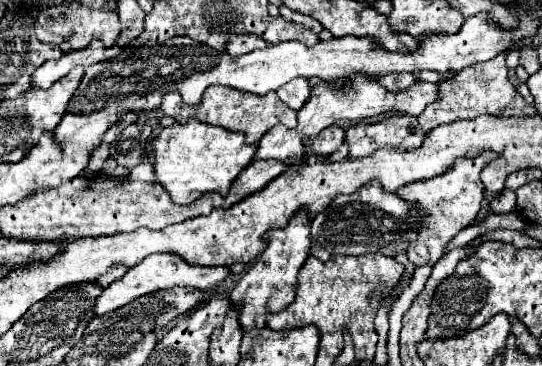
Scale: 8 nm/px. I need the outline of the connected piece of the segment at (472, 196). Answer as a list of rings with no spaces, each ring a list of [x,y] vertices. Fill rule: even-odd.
[[[483,151],[477,157],[457,159],[453,169],[447,169],[445,173],[441,173],[433,179],[425,179],[425,181],[417,181],[413,185],[405,185],[399,191],[399,195],[403,195],[403,199],[409,199],[411,203],[417,203],[415,213],[411,217],[411,219],[419,221],[417,239],[411,241],[411,245],[407,249],[407,257],[415,267],[437,263],[439,257],[443,257],[445,245],[463,227],[473,223],[473,219],[479,213],[481,199],[483,199],[483,183],[479,179],[481,167],[486,165],[488,159],[495,159],[498,156],[495,152]]]

